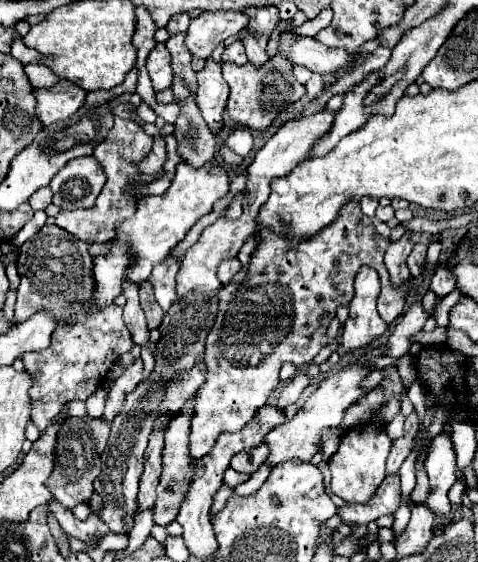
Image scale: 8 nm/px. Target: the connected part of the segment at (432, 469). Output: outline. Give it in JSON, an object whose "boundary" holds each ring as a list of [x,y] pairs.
{"boundary":[[[446,432],[432,440],[426,458],[426,470],[430,478],[430,494],[420,504],[426,504],[426,508],[430,508],[430,512],[436,516],[444,516],[452,510],[448,490],[456,482],[456,452]]]}

